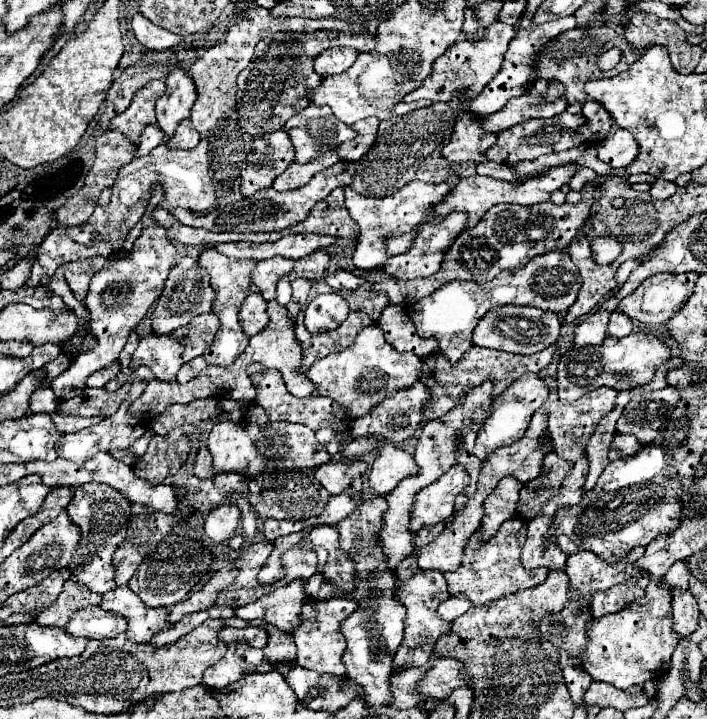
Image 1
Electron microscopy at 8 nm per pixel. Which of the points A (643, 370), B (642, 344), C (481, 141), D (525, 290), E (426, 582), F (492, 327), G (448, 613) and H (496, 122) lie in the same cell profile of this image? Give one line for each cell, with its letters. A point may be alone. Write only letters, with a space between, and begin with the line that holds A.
A B
C
D
E
F
G
H

